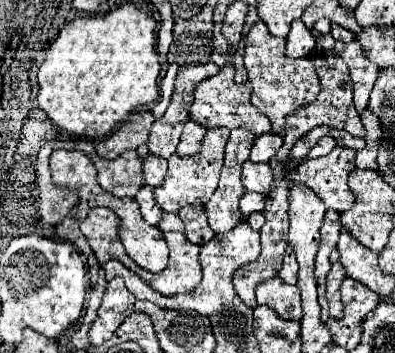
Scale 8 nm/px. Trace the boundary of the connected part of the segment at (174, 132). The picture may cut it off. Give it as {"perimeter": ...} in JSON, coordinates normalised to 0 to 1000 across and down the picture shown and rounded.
{"perimeter":[[[537,173],[516,184],[456,190],[425,314],[380,365],[375,422],[385,439],[425,450],[446,428],[461,360],[476,337],[476,309],[491,286],[491,246],[501,246],[506,229],[547,212],[552,201],[557,190]]]}

